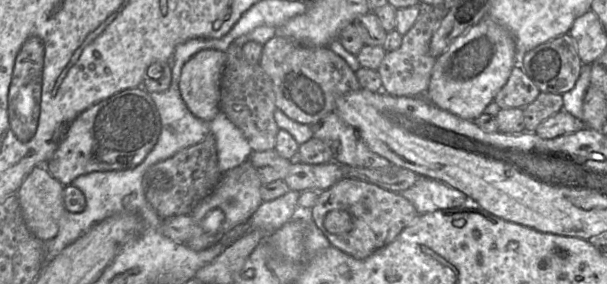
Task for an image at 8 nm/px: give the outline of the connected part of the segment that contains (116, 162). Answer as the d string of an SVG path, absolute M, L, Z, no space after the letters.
M143 87L125 89L78 115L48 160L48 171L67 186L77 177L90 172L134 168L153 149L160 132L160 115L150 94Z

